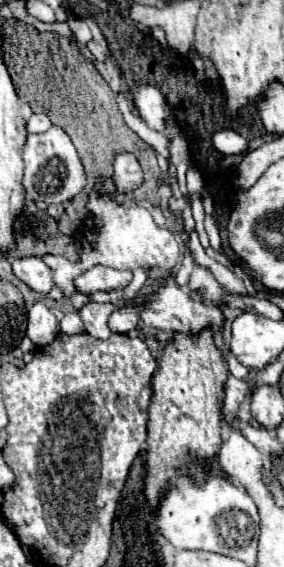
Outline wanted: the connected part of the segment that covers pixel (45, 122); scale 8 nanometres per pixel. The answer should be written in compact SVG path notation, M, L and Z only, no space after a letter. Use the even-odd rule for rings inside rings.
M33 114L27 122L27 132L35 134L35 132L47 132L47 128L51 128L51 120L45 114Z

